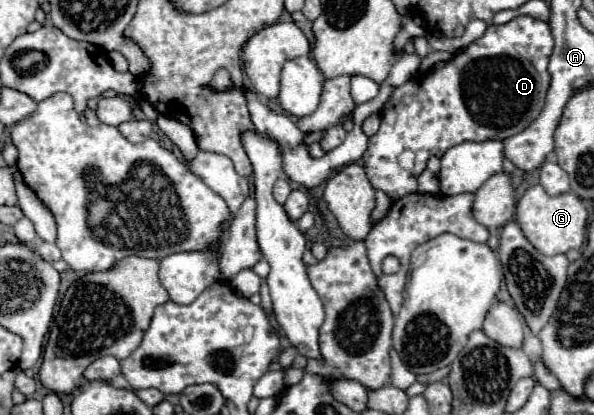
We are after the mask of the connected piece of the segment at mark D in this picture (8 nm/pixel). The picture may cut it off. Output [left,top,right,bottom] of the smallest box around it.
[363,16,553,200]

